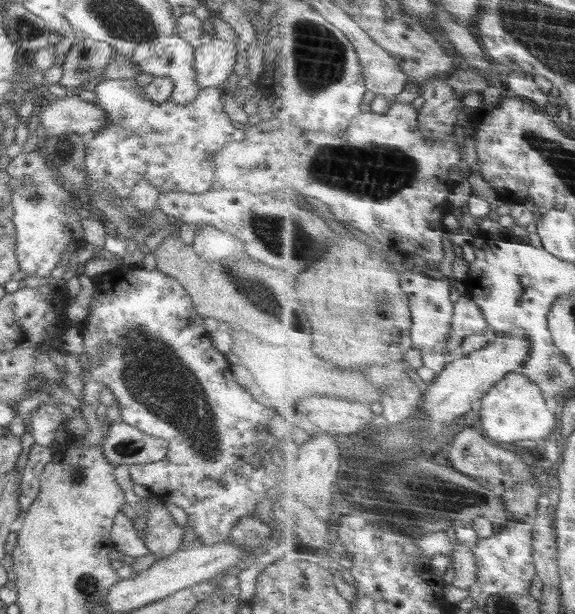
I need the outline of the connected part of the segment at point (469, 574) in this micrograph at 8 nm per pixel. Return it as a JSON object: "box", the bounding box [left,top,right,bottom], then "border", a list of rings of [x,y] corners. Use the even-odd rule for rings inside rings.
{"box":[448,540,480,589],"border":[[[458,540],[458,545],[453,553],[452,573],[448,576],[448,581],[457,588],[469,589],[479,578],[480,568],[474,548]]]}

